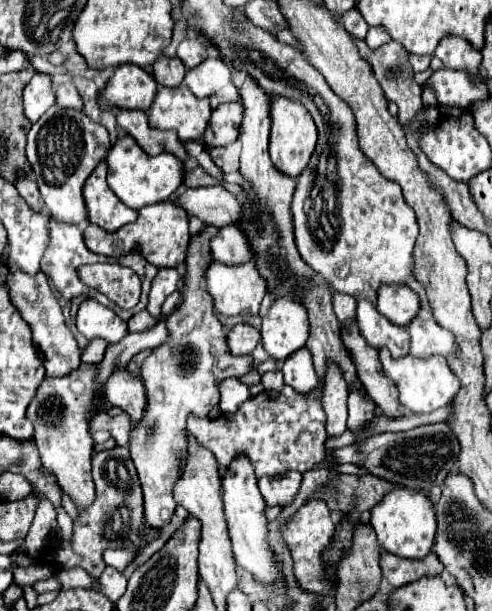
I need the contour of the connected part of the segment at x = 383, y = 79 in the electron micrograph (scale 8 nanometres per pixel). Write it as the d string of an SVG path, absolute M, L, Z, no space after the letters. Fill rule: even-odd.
M351 36L351 38L358 47L361 57L369 60L369 64L373 66L373 70L375 70L373 74L375 74L377 82L381 84L385 96L399 106L399 114L397 114L399 122L401 122L401 124L409 124L411 118L423 108L421 88L419 88L417 82L413 80L413 70L411 70L411 64L409 64L409 52L403 50L403 46L399 46L399 42L393 42L393 40L387 42L387 44L383 44L383 46L377 48L377 50L371 50L367 44L365 44L364 40L353 38L353 36Z

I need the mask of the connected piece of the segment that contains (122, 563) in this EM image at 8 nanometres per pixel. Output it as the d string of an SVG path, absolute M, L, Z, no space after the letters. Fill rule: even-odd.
M131 546L131 548L109 548L109 550L105 550L103 558L105 558L107 566L113 566L115 570L125 572L125 568L133 564L137 554L139 554L139 548L135 548L135 546Z

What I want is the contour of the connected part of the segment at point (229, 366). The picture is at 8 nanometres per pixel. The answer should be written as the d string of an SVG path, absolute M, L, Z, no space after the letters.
M205 226L205 232L191 240L185 260L187 290L183 306L167 318L167 342L155 348L139 368L139 376L147 394L147 406L141 422L131 430L129 454L143 488L143 522L147 530L161 530L175 514L177 502L173 498L173 488L185 462L183 454L187 452L187 418L209 416L211 408L219 402L217 384L221 380L255 371L252 356L233 356L229 352L225 340L227 334L223 332L221 322L215 318L213 300L205 290L205 270L213 260L209 238L215 234L215 226Z

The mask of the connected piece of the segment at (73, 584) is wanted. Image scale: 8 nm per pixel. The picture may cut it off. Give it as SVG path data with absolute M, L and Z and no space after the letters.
M67 570L67 572L59 572L59 574L55 574L59 580L61 580L61 584L63 584L63 588L87 588L87 590L99 590L97 588L97 580L95 578L91 578L85 570Z

